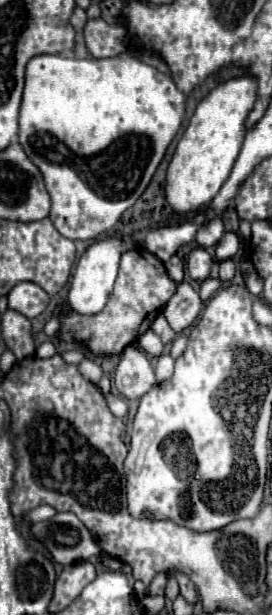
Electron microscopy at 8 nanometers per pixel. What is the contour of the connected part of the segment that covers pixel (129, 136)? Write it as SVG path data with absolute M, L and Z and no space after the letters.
M122 52L112 58L102 58L102 60L96 60L96 58L78 58L76 60L76 58L64 58L60 54L34 56L26 66L26 88L24 88L24 98L22 98L22 106L20 106L20 134L18 136L20 136L20 144L22 144L24 152L28 154L28 158L44 174L46 190L52 198L50 220L54 222L56 230L70 240L92 240L92 238L112 230L114 224L118 222L118 218L122 216L122 212L128 210L146 190L160 160L164 158L166 148L170 146L170 142L176 136L176 132L184 120L184 114L186 114L186 94L176 88L172 78L168 74L160 72L158 68L138 60L136 56L132 56L128 52Z

